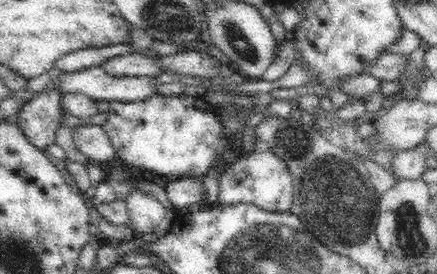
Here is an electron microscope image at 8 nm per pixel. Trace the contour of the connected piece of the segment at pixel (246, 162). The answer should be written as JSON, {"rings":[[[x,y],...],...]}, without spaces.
{"rings":[[[257,146],[249,155],[238,156],[234,161],[229,161],[228,167],[219,178],[219,201],[221,204],[235,205],[238,203],[253,204],[272,212],[290,212],[292,199],[295,196],[295,187],[287,164],[280,160],[271,150]]]}

